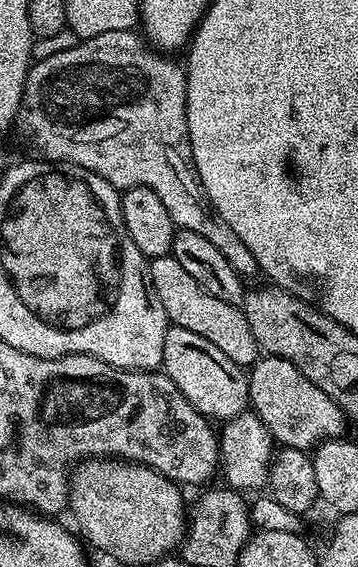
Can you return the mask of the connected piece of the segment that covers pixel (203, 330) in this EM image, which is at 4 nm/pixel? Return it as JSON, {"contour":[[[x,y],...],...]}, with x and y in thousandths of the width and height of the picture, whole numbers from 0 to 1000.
{"contour":[[[480,450],[425,453],[413,460],[413,494],[425,520],[447,527],[447,541],[458,541],[458,556],[475,573],[514,577],[514,584],[536,584],[547,591],[581,598],[612,619],[626,619],[648,640],[696,647],[721,635],[726,617],[715,591],[704,591],[704,577],[693,577],[693,563],[665,538],[626,534],[626,527],[603,527],[603,520],[581,520],[503,464]]]}

